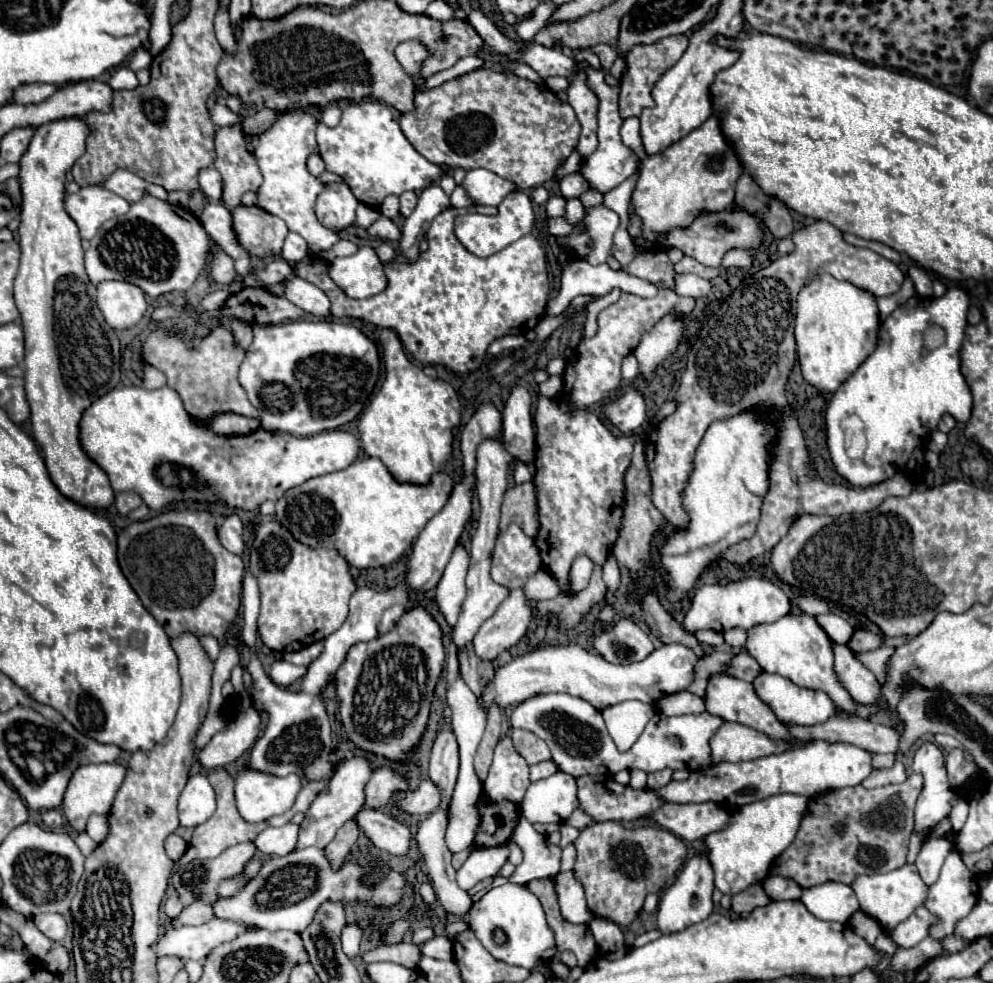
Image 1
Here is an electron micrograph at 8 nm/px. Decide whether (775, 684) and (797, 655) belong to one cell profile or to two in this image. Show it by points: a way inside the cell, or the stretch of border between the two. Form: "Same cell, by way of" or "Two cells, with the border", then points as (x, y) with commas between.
Two cells, with the border (763, 672), (787, 677), (798, 687), (823, 691), (832, 699), (837, 708)

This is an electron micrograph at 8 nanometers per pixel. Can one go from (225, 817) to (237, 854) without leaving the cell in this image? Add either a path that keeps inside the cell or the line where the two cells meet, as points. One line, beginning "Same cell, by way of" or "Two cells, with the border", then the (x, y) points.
Two cells, with the border (177, 867), (188, 864), (193, 860), (206, 860), (218, 857), (224, 849), (229, 849), (232, 845), (237, 845), (238, 843), (254, 842)

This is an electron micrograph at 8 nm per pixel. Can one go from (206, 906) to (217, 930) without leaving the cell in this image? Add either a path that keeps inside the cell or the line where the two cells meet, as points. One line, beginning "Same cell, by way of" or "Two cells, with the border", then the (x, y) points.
Two cells, with the border (167, 923), (175, 927), (200, 926), (204, 923), (213, 921), (215, 918)

